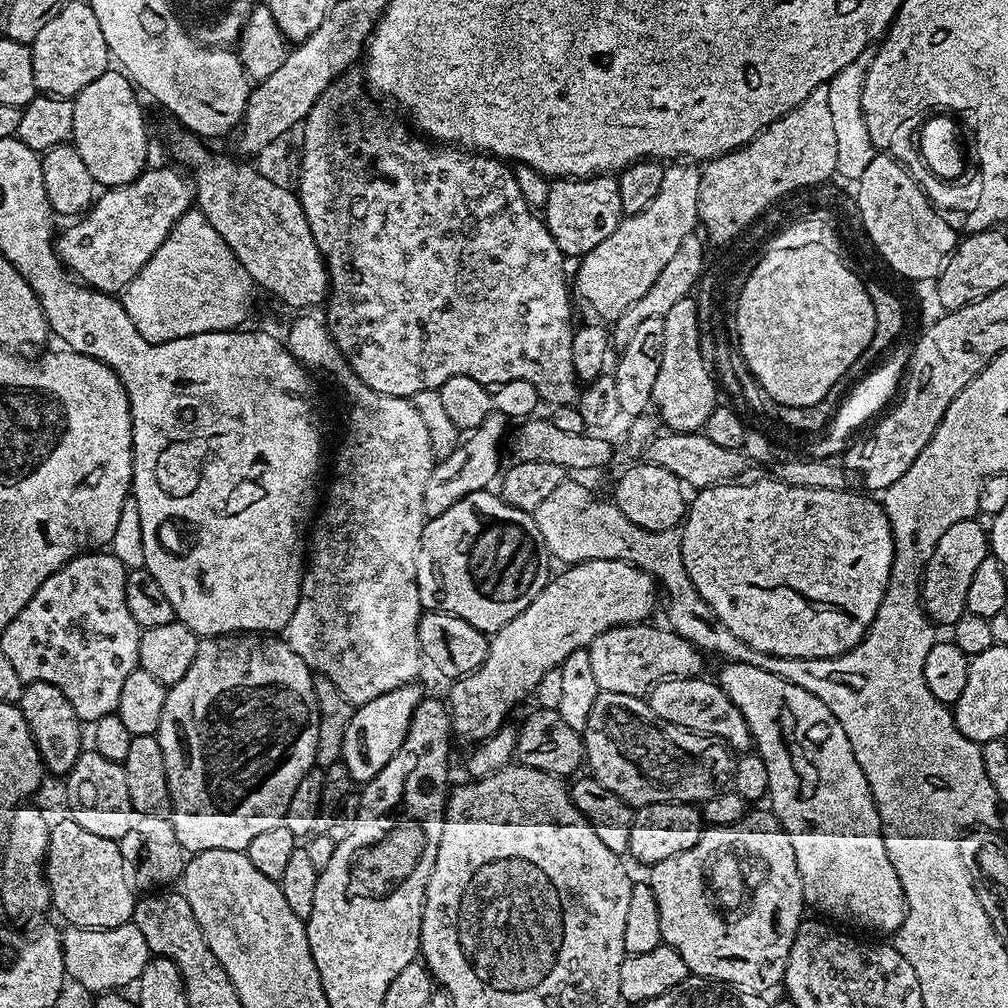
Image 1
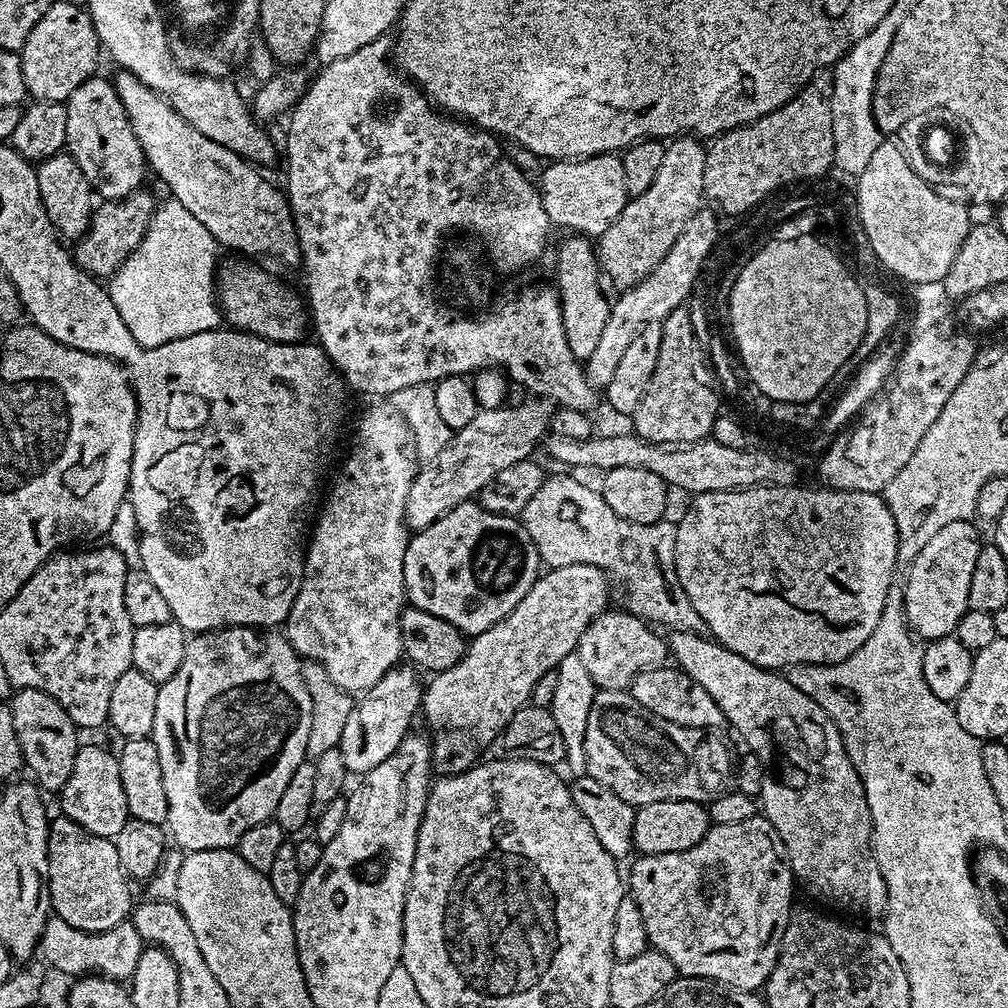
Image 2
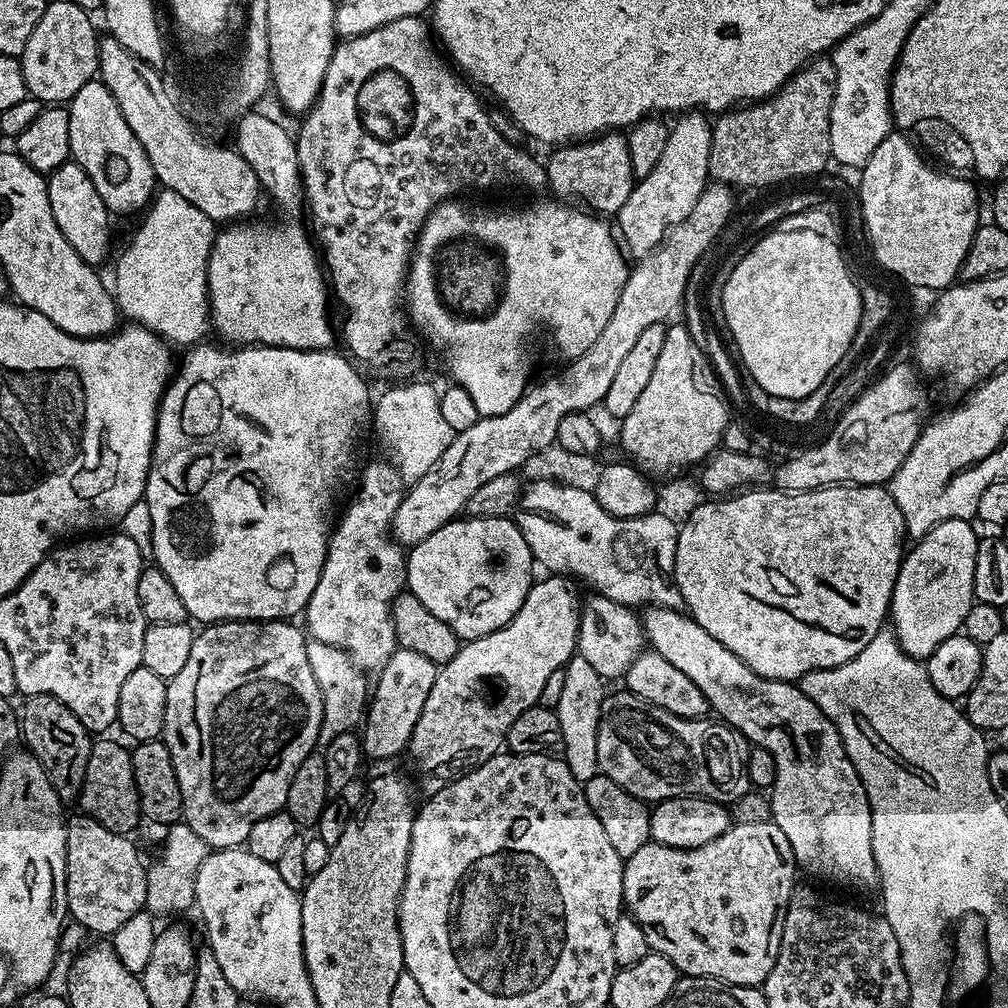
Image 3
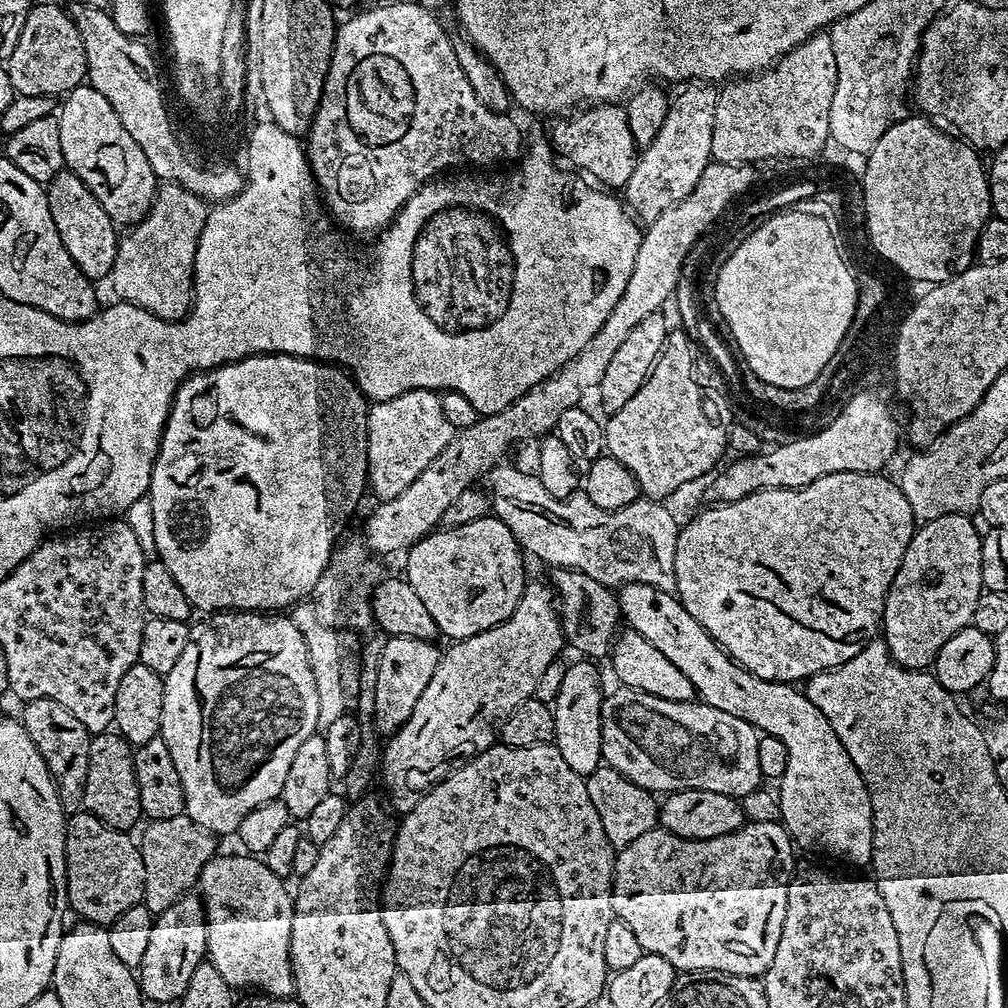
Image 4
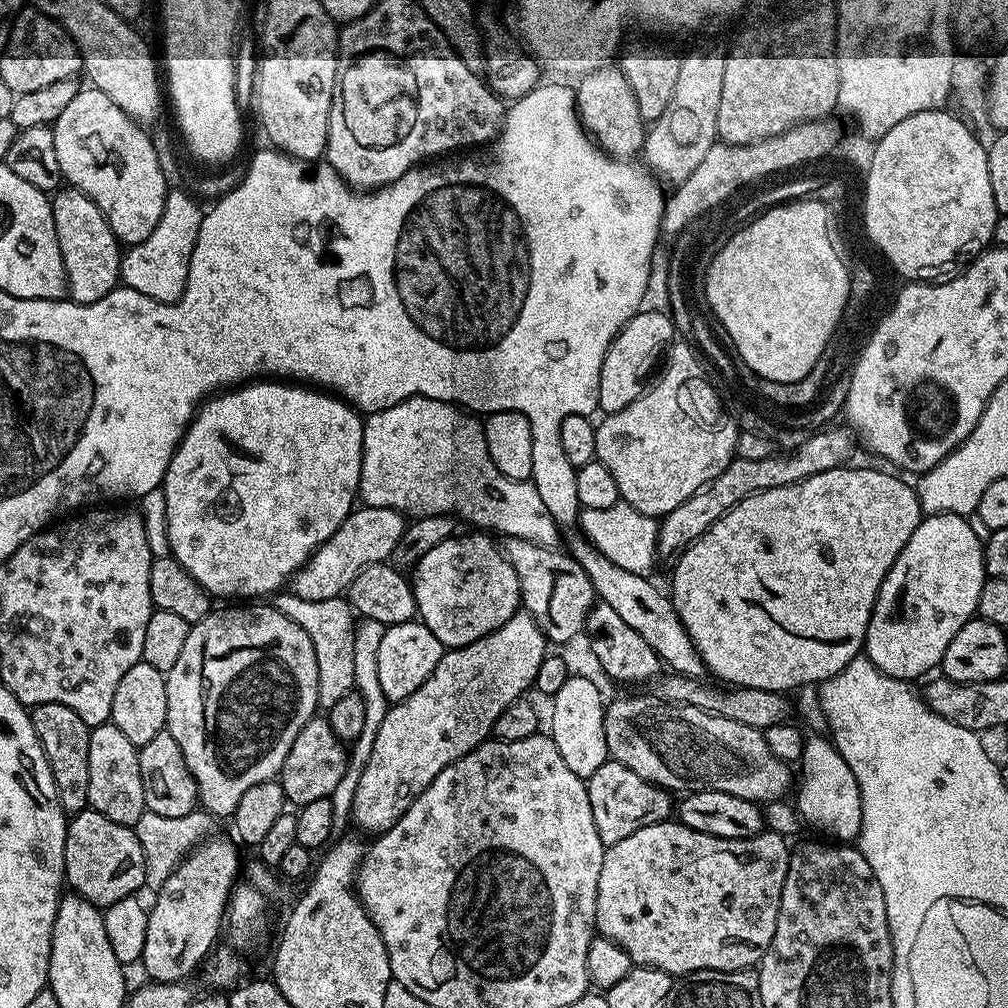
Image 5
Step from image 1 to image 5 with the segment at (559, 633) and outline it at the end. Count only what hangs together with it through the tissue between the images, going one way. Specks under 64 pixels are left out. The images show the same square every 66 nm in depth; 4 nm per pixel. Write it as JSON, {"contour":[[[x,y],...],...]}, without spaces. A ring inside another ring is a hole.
{"contour":[[[518,610],[498,630],[478,638],[473,644],[467,644],[464,648],[454,648],[445,651],[444,657],[438,662],[438,666],[434,666],[430,678],[426,678],[426,682],[422,682],[422,686],[418,686],[418,690],[414,690],[414,694],[410,694],[410,698],[393,703],[389,707],[386,718],[382,718],[382,726],[378,726],[378,735],[374,738],[374,750],[370,750],[370,762],[366,762],[366,770],[362,772],[362,778],[358,780],[358,791],[354,794],[352,820],[355,827],[357,824],[358,827],[372,832],[371,834],[379,834],[388,831],[389,828],[393,828],[398,822],[398,818],[402,818],[402,814],[406,814],[406,810],[410,810],[412,803],[428,789],[430,782],[434,782],[434,778],[438,778],[438,774],[442,774],[442,770],[446,770],[446,766],[458,762],[458,758],[470,754],[470,750],[474,750],[492,736],[492,727],[498,718],[498,714],[502,714],[502,710],[506,710],[506,706],[510,706],[515,700],[521,699],[527,693],[524,692],[527,688],[531,689],[535,685],[538,666],[542,666],[549,648],[549,641],[545,637],[543,629],[536,623],[536,619],[534,619],[531,613]]]}

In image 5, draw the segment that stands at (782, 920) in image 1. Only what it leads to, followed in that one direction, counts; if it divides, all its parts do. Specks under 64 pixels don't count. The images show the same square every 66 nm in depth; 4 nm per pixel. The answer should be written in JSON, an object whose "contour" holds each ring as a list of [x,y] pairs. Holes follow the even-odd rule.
{"contour":[[[669,818],[654,826],[642,826],[642,830],[634,830],[630,838],[622,838],[622,842],[614,842],[604,849],[602,874],[598,878],[598,902],[596,903],[596,926],[599,935],[618,942],[630,954],[633,965],[645,968],[661,968],[663,972],[680,978],[690,972],[738,972],[759,965],[765,951],[772,945],[776,933],[776,923],[780,913],[782,886],[786,882],[788,862],[790,859],[789,841],[776,832],[767,830],[745,840],[718,838],[698,830],[690,830],[690,826]]]}

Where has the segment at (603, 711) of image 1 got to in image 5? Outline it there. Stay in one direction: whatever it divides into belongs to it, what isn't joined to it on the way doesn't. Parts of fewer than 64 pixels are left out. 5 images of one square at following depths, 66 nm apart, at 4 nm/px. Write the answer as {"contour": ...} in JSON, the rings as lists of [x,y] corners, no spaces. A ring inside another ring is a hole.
{"contour":[[[624,696],[613,704],[609,703],[604,710],[609,757],[634,770],[638,778],[646,778],[651,784],[657,784],[665,790],[722,790],[722,794],[738,794],[738,798],[757,802],[781,799],[785,795],[788,783],[791,780],[793,783],[793,773],[792,776],[788,773],[789,765],[772,753],[761,729],[746,726],[725,716],[715,716],[712,712],[689,704],[659,703],[655,704],[648,696]]]}

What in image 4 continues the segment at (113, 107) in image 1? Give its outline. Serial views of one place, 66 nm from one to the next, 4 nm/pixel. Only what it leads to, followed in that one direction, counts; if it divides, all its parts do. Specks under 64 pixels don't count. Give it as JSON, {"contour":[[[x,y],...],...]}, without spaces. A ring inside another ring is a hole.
{"contour":[[[90,86],[75,88],[63,97],[62,103],[64,105],[61,108],[59,105],[58,108],[58,119],[62,130],[62,154],[67,171],[78,174],[78,178],[82,178],[82,182],[86,182],[86,186],[92,191],[94,198],[98,198],[102,210],[106,210],[106,214],[110,214],[110,218],[116,225],[135,226],[139,224],[152,208],[158,187],[154,170],[150,166],[150,162],[146,162],[146,154],[142,154],[138,142],[134,142],[134,138],[130,138],[130,134],[126,134],[126,126],[122,126],[122,122],[118,122],[118,114],[114,114],[110,102],[106,102],[106,98],[102,98],[102,94],[98,94],[98,90],[94,90]]]}

